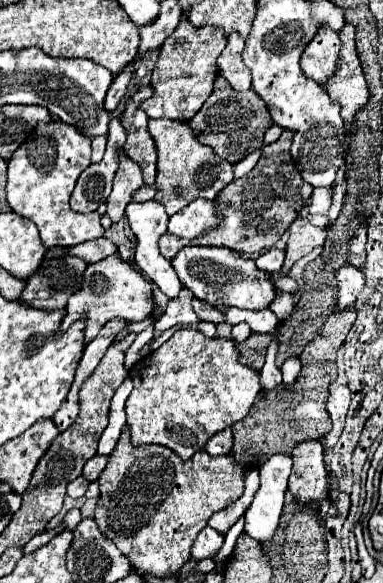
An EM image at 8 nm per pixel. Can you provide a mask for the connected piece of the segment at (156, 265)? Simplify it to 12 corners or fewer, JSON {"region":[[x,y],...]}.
{"region":[[158,201],[126,213],[136,235],[134,259],[170,299],[182,283],[160,255],[168,215]]}

